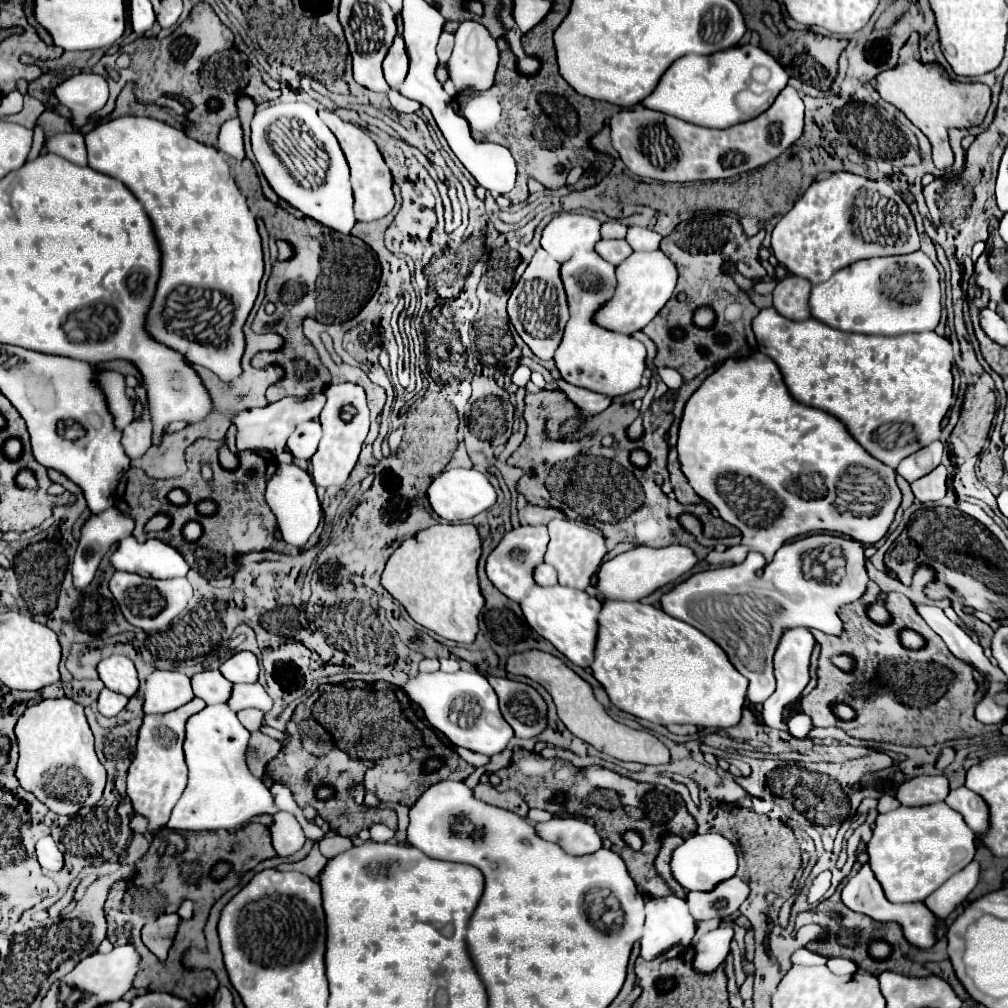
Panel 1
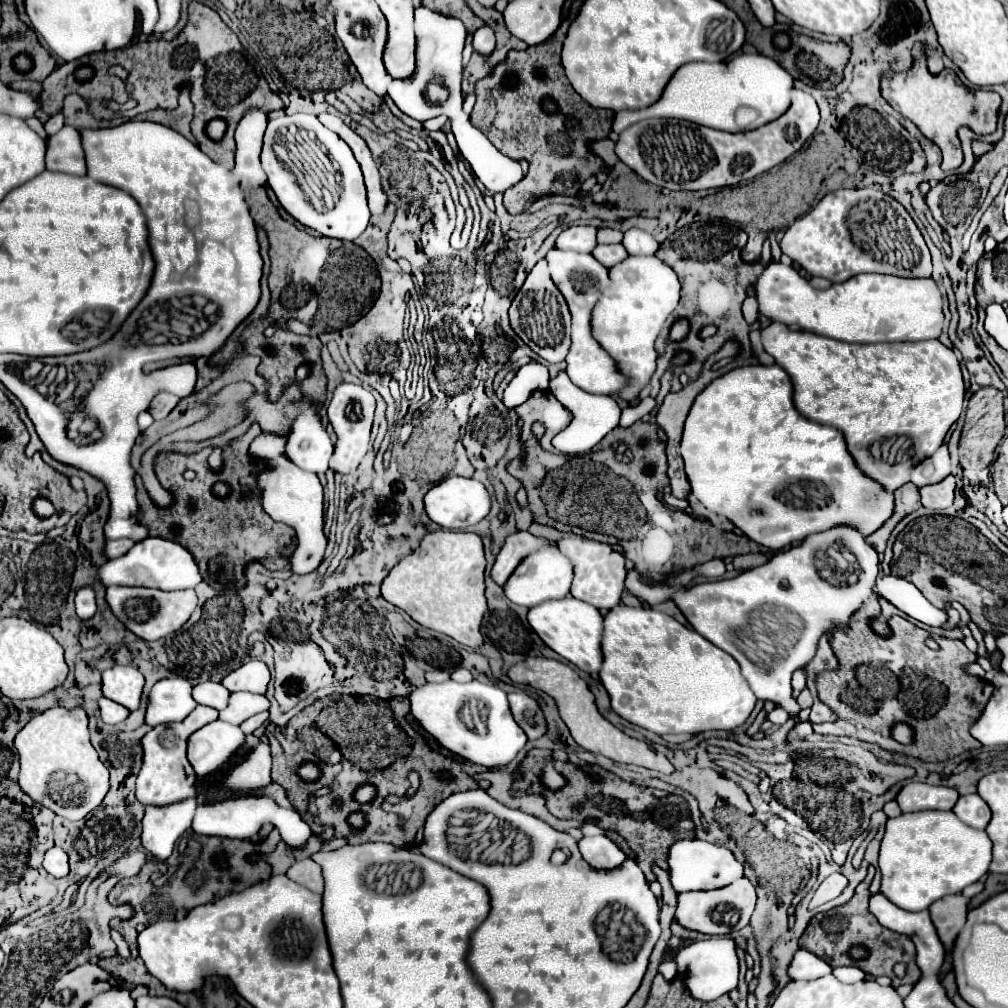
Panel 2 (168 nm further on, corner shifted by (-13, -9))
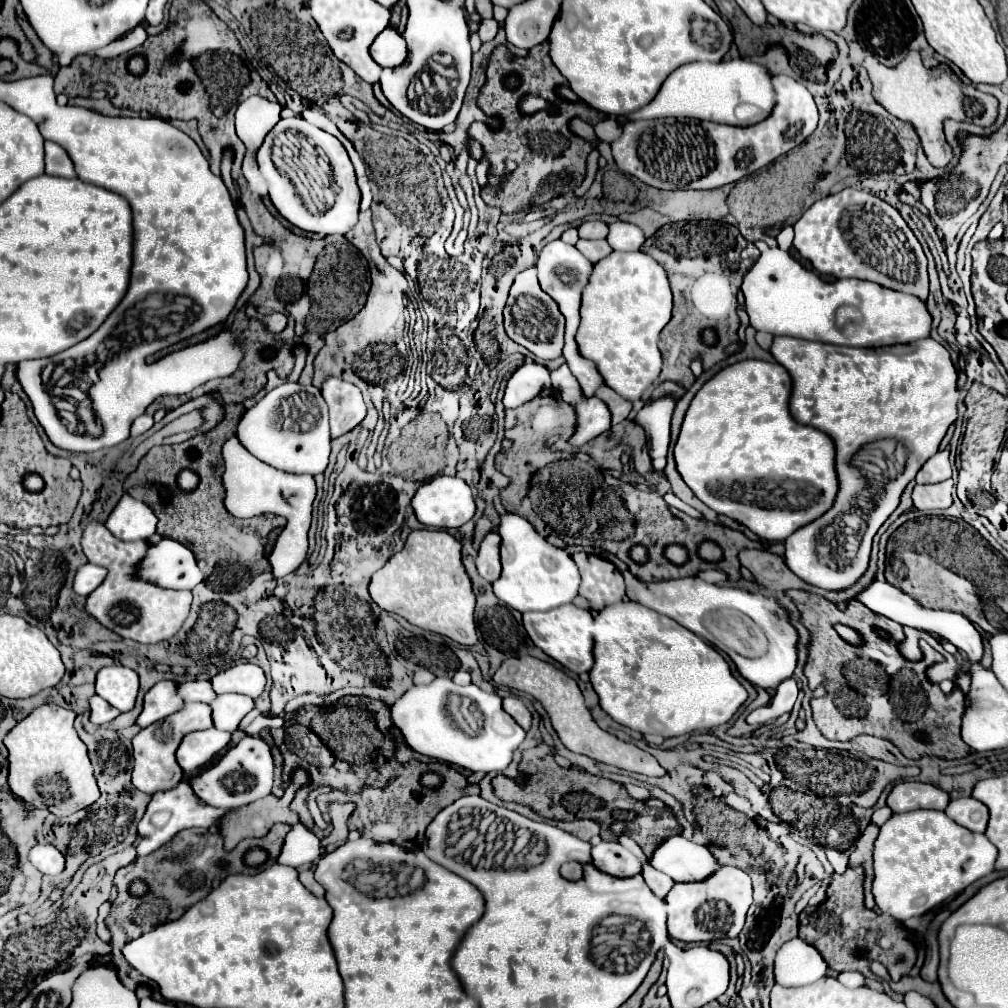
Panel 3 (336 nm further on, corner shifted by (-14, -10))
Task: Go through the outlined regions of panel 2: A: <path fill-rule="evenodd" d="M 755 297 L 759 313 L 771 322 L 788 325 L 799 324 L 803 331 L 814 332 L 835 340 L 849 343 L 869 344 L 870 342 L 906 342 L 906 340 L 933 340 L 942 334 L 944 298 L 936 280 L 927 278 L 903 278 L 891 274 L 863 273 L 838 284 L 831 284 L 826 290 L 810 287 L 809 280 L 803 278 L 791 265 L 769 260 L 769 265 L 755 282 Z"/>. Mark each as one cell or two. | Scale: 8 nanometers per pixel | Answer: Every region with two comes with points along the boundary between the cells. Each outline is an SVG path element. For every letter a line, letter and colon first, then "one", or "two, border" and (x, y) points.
A: one

